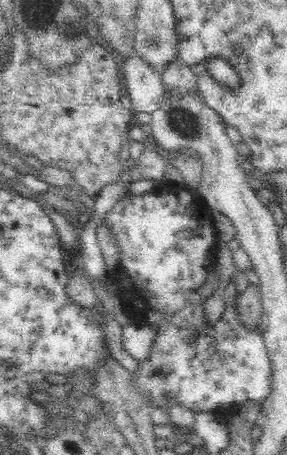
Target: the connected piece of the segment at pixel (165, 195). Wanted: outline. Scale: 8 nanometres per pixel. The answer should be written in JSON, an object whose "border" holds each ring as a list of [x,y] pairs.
{"border":[[[163,187],[163,189],[155,189],[155,191],[145,191],[141,195],[135,195],[128,193],[123,196],[123,199],[119,201],[106,215],[106,224],[110,230],[111,237],[115,239],[115,247],[117,247],[117,253],[119,253],[119,263],[113,270],[108,271],[108,281],[117,286],[116,297],[119,298],[119,303],[123,307],[123,311],[126,311],[127,315],[130,314],[130,319],[135,320],[134,323],[143,323],[148,326],[148,329],[152,331],[152,340],[146,349],[144,358],[137,358],[137,367],[130,372],[130,378],[134,385],[135,391],[138,393],[145,406],[150,409],[161,409],[166,411],[169,415],[171,407],[178,405],[179,407],[186,407],[190,409],[196,415],[199,413],[211,413],[217,414],[217,417],[221,420],[228,420],[234,410],[237,410],[245,402],[249,401],[264,401],[270,385],[270,373],[271,364],[268,358],[268,351],[264,344],[262,333],[258,326],[251,326],[245,324],[241,318],[239,318],[239,306],[237,306],[237,297],[233,301],[227,301],[225,304],[225,311],[219,317],[219,319],[209,319],[207,317],[207,311],[205,311],[205,295],[203,295],[203,289],[207,287],[208,278],[207,273],[211,267],[216,265],[217,257],[217,241],[219,240],[216,227],[211,225],[212,216],[209,210],[206,210],[204,205],[201,205],[195,195],[191,195],[189,191],[185,189],[175,189],[175,187]]]}

